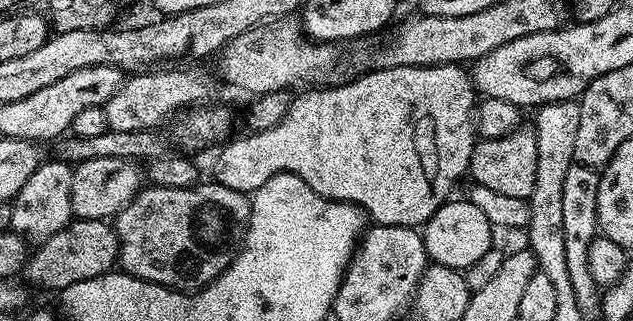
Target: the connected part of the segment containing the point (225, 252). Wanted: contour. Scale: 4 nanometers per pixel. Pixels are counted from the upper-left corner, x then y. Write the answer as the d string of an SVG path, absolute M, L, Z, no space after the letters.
M214 180L200 181L198 184L189 188L165 188L164 186L156 186L154 184L148 185L139 192L141 200L143 200L143 212L145 212L145 254L143 254L143 268L142 274L146 275L146 282L155 282L158 286L168 286L170 290L182 290L184 292L198 292L203 287L208 286L214 278L220 276L231 267L231 262L237 255L241 247L244 245L247 237L247 221L251 218L251 198L246 194L237 192L233 188L222 186L220 182Z

